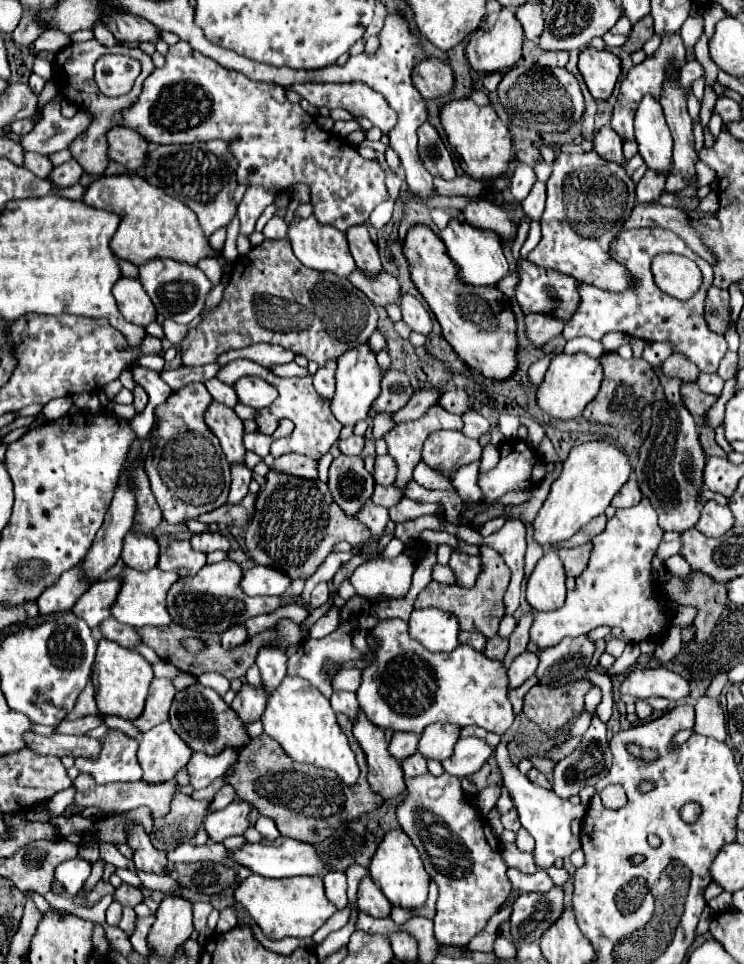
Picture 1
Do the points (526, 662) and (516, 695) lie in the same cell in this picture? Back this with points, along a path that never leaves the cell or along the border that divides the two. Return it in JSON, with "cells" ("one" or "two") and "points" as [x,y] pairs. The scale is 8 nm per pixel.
{"cells":"two","points":[[508,688],[519,687],[519,685],[522,685],[527,679],[529,679],[529,677],[535,675]]}

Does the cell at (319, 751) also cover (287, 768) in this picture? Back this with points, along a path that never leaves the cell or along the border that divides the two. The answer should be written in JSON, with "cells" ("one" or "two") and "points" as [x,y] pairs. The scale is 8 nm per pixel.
{"cells":"two","points":[[267,735],[275,739],[291,759],[299,763],[311,764],[319,769],[335,771],[345,782]]}

